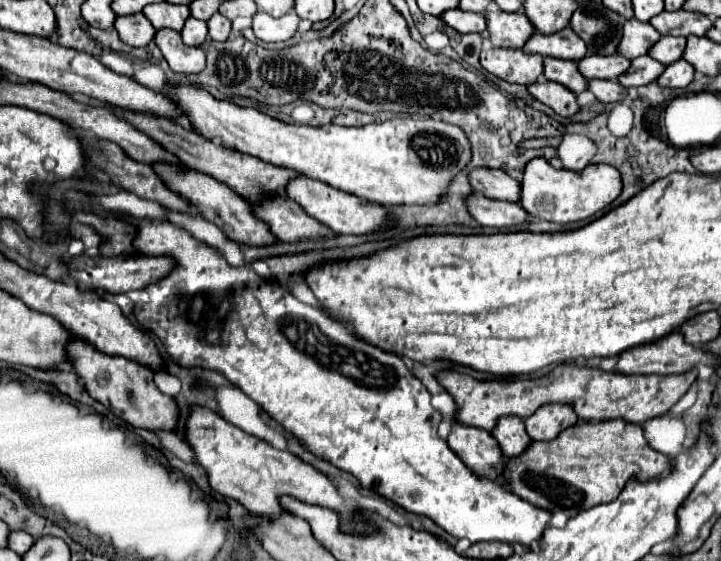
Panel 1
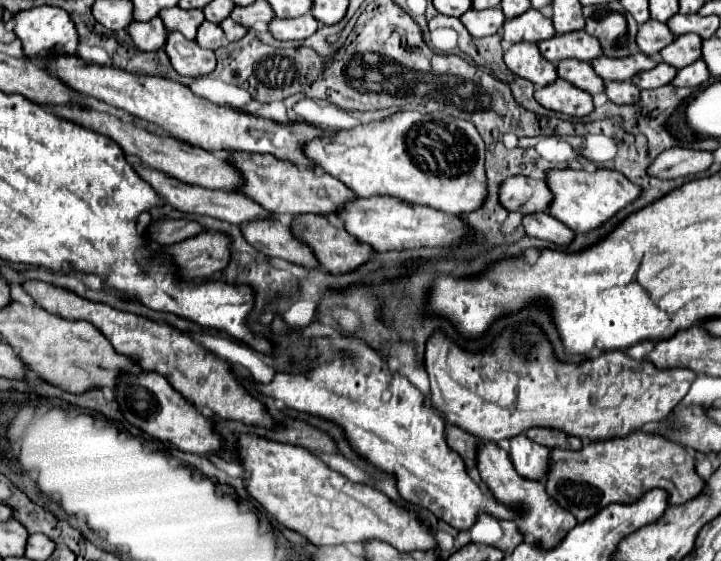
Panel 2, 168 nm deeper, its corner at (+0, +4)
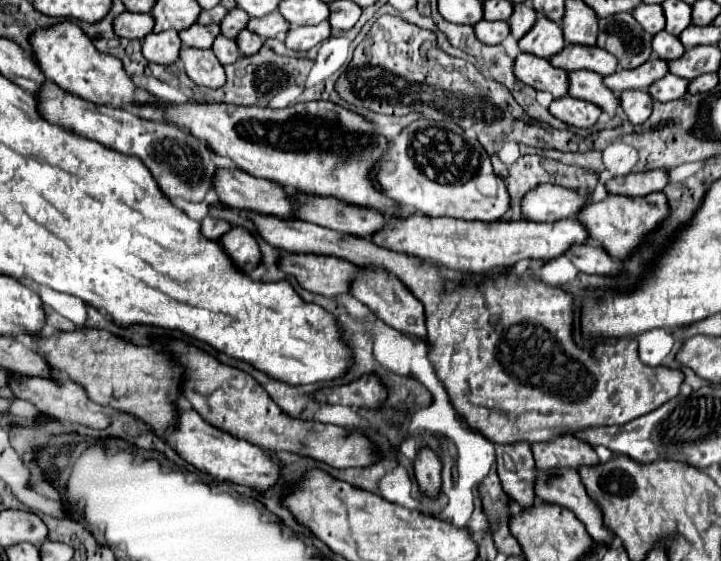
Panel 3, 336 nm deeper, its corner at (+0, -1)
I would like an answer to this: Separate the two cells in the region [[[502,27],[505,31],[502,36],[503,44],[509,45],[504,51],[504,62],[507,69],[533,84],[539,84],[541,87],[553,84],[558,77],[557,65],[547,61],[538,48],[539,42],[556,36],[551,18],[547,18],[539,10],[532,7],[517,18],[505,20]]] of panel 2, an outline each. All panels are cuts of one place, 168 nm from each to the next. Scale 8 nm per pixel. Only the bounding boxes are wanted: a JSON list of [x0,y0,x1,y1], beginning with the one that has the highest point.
[[503,8,555,44],[504,43,558,87]]

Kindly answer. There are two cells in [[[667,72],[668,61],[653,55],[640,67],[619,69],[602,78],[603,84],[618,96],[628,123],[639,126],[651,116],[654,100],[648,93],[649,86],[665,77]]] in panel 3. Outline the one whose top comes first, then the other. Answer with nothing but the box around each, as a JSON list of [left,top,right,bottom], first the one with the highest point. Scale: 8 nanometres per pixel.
[[602,56,669,96],[619,89,654,126]]

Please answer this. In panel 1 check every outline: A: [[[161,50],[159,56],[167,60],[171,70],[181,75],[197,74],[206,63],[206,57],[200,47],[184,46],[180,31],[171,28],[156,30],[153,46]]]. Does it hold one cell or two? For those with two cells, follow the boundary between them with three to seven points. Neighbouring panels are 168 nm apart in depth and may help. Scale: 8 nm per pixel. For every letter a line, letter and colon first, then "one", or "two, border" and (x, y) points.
A: one

